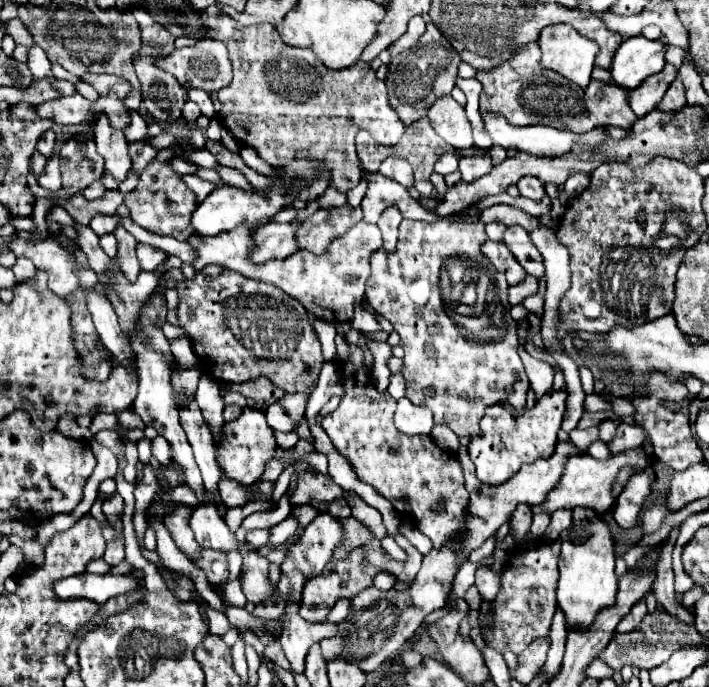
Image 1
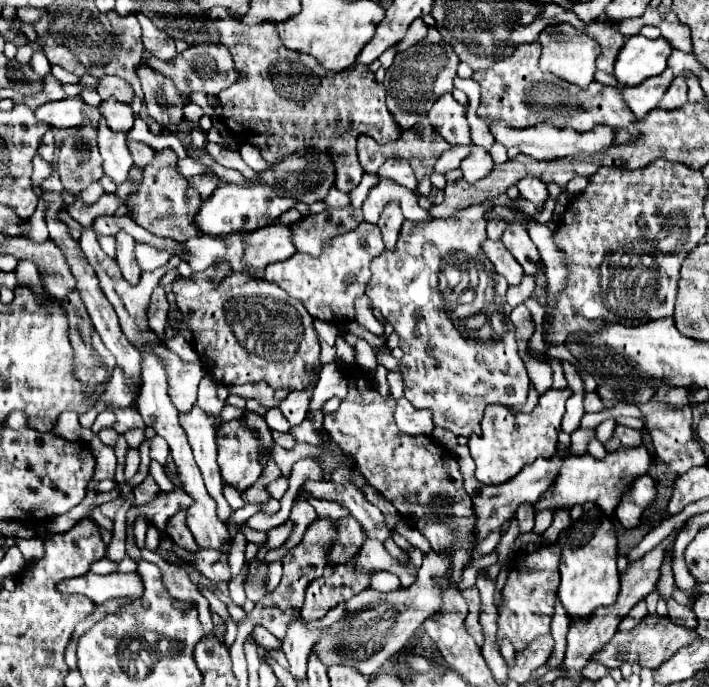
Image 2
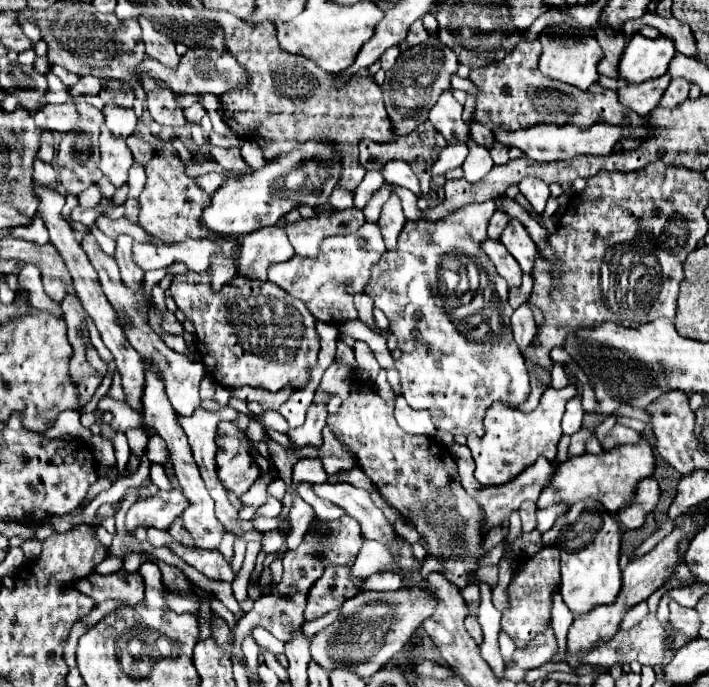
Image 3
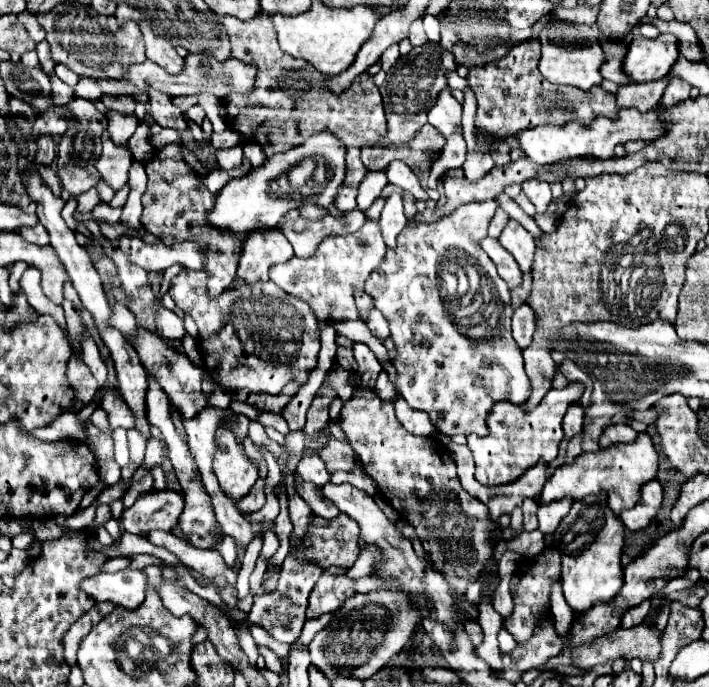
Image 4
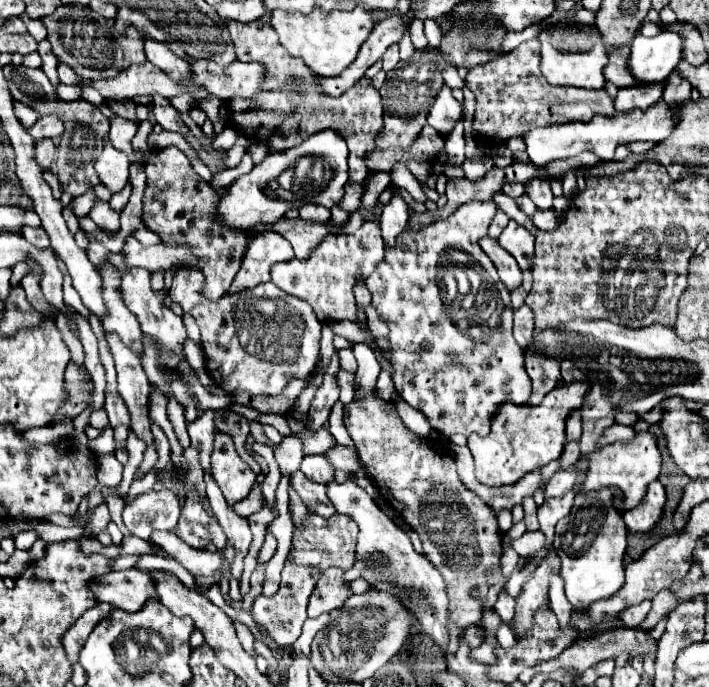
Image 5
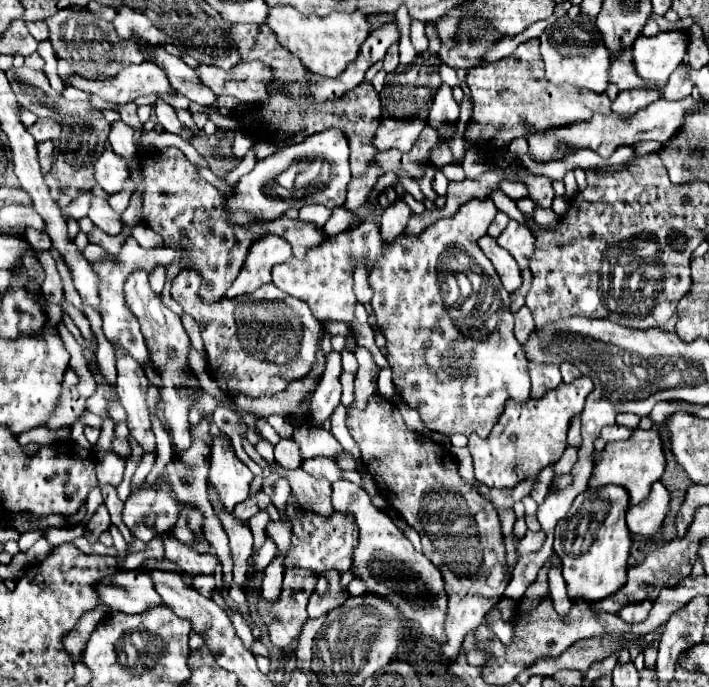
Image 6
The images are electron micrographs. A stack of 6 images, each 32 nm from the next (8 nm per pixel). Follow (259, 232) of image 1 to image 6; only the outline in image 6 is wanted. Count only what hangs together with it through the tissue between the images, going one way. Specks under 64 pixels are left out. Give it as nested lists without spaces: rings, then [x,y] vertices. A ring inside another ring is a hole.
[[[264,236],[262,240],[256,240],[256,244],[252,244],[252,248],[248,250],[244,268],[240,270],[234,284],[228,288],[226,296],[234,298],[242,294],[250,294],[262,284],[268,284],[272,266],[286,262],[290,258],[292,258],[292,248],[284,238]]]

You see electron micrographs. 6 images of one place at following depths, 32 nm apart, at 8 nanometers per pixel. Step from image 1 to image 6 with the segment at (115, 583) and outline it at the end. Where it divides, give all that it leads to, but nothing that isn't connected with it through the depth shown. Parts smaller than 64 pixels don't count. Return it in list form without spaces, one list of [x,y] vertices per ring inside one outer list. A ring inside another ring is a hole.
[[[120,570],[108,576],[108,582],[100,584],[96,592],[100,592],[100,602],[126,614],[138,614],[162,604],[158,592],[152,588],[152,578],[136,570]]]

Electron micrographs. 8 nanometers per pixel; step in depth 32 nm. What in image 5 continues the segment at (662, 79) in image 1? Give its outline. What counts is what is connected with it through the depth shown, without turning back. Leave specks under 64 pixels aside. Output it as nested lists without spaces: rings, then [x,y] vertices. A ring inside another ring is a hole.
[[[640,84],[632,88],[620,88],[614,100],[616,112],[628,112],[634,108],[650,108],[656,100],[662,98],[664,84]]]

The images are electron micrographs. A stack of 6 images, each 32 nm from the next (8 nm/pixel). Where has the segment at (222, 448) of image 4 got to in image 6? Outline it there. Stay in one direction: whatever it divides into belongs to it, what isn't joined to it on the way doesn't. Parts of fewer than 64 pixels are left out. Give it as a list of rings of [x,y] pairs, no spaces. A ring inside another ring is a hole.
[[[216,436],[210,454],[208,480],[218,488],[226,510],[232,510],[238,502],[246,500],[250,494],[250,484],[254,474],[236,456],[230,438]]]

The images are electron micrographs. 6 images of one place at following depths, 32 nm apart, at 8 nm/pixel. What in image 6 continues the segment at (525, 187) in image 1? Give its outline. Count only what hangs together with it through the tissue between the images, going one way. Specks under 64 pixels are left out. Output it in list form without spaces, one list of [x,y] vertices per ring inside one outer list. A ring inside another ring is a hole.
[[[528,176],[526,178],[526,188],[528,196],[540,206],[540,208],[550,208],[554,200],[554,190],[552,190],[552,180],[546,176]]]

